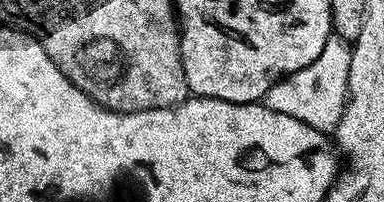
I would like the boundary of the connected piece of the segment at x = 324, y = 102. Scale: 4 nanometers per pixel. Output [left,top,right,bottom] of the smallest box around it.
[265,34,352,133]

